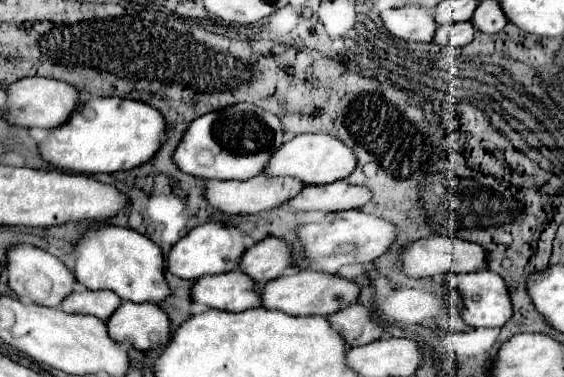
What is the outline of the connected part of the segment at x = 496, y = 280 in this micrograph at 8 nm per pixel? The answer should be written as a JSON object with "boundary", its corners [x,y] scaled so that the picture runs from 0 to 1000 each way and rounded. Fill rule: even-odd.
{"boundary":[[[853,711],[846,721],[832,721],[832,727],[789,727],[782,732],[782,748],[793,769],[810,775],[821,790],[821,817],[800,817],[800,838],[814,838],[824,859],[839,865],[839,870],[885,870],[892,865],[902,844],[910,844],[910,817],[906,817],[906,790],[902,790],[902,769],[895,743],[867,716],[867,711]]]}

